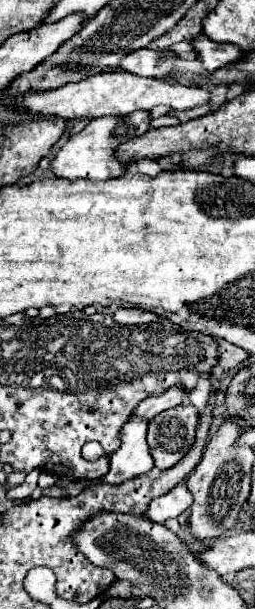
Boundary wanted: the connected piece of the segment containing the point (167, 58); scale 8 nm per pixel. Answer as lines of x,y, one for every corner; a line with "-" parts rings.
143,48
139,52
131,52
131,56
123,58
119,62
117,70
131,72
137,76
147,76
147,78
161,78
165,76
177,58
171,52
155,52
149,48

